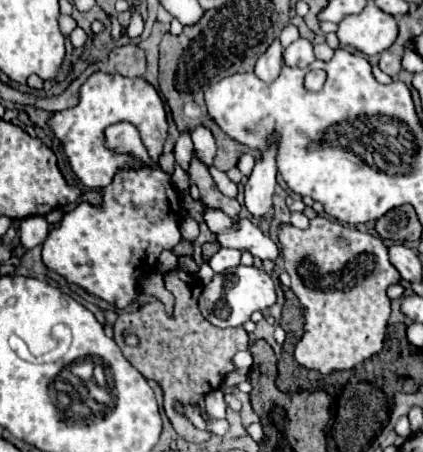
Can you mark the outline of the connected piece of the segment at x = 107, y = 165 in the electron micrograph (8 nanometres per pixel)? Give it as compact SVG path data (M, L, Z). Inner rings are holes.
M96 71L88 77L86 83L80 85L78 95L80 95L78 105L52 113L48 119L48 125L50 125L52 133L60 139L74 175L86 187L102 189L112 183L112 179L118 171L142 167L142 163L138 159L134 159L132 155L116 153L106 147L104 129L114 123L130 121L138 129L140 139L146 145L150 159L158 163L164 141L168 137L168 119L166 119L166 109L160 99L160 93L154 85L150 85L144 77L124 77L118 73Z

